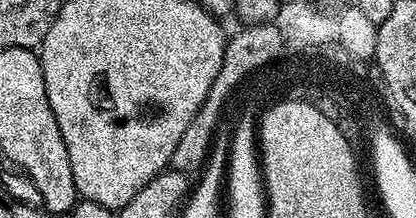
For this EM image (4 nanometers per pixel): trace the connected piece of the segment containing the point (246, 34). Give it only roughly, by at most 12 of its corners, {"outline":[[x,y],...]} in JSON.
{"outline":[[246,25],[229,36],[204,105],[172,153],[170,167],[197,172],[211,154],[222,96],[246,67],[275,62],[281,26]]}

